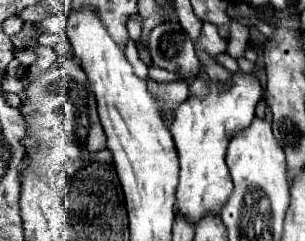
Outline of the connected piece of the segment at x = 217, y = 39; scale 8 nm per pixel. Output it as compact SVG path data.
M203 22L203 28L201 28L201 36L199 36L197 48L209 52L209 56L217 56L219 52L225 52L227 42L217 34L217 26L215 26L215 24Z

